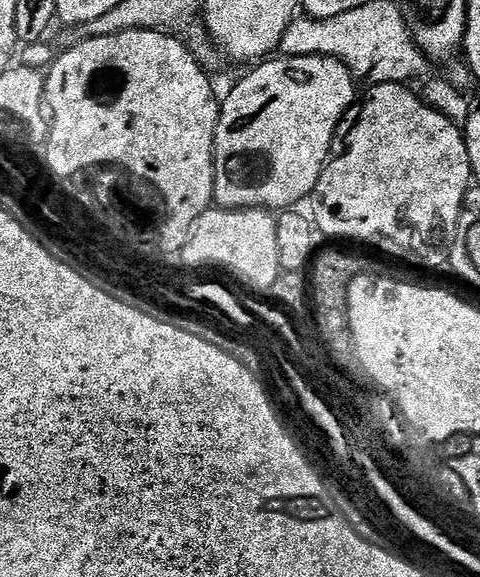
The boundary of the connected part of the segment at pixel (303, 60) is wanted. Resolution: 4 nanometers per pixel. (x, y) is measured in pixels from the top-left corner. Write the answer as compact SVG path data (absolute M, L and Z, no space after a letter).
M277 55L275 58L265 59L257 63L232 89L228 92L228 97L223 97L220 106L220 117L216 127L216 137L214 138L214 150L212 151L212 161L214 162L214 190L212 191L213 201L219 207L227 210L229 208L263 208L265 210L288 210L299 200L304 200L313 195L316 191L318 178L324 173L324 166L330 159L328 151L332 148L332 139L336 136L336 127L340 124L340 119L344 116L344 111L355 105L357 81L354 79L350 69L341 60L335 60L333 56L285 56Z

